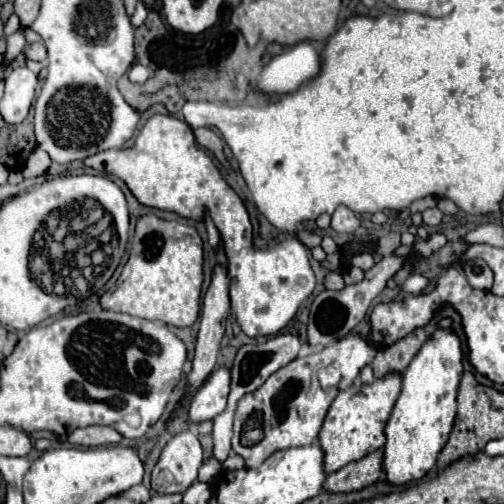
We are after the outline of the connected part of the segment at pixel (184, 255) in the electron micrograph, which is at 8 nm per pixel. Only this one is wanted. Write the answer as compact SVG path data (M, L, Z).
M153 213L139 217L129 259L115 285L103 293L101 305L111 311L163 321L175 327L193 325L201 309L203 244L197 229L191 225L165 221Z

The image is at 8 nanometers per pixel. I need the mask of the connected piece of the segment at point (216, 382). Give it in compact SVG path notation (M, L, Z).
M223 367L213 371L209 381L191 397L189 423L197 425L225 411L227 395L229 395L229 369Z

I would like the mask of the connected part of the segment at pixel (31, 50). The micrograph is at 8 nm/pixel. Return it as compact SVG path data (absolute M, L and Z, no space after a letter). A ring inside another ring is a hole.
M31 43L31 45L27 45L27 57L31 61L45 61L45 57L47 57L45 45L43 43Z

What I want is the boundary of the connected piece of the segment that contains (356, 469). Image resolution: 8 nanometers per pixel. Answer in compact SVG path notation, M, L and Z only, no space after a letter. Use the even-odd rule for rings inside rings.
M377 449L365 455L359 461L353 461L339 471L331 473L325 481L325 489L333 493L347 493L359 491L363 487L373 485L377 479L383 477L383 449Z

